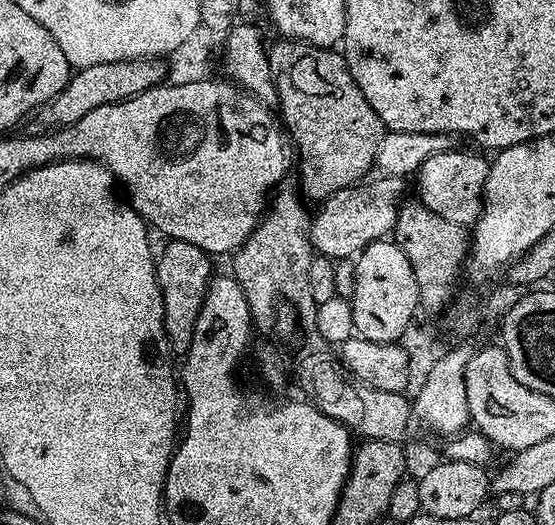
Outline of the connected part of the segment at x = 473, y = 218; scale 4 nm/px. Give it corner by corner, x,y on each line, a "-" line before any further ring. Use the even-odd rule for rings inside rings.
454,150
433,154
415,173
418,192
416,195
421,203
427,206
427,210
439,214
439,218
447,218
447,222
472,226
481,216
481,207
485,205
485,183
490,161
476,156
481,155
476,151
473,152

